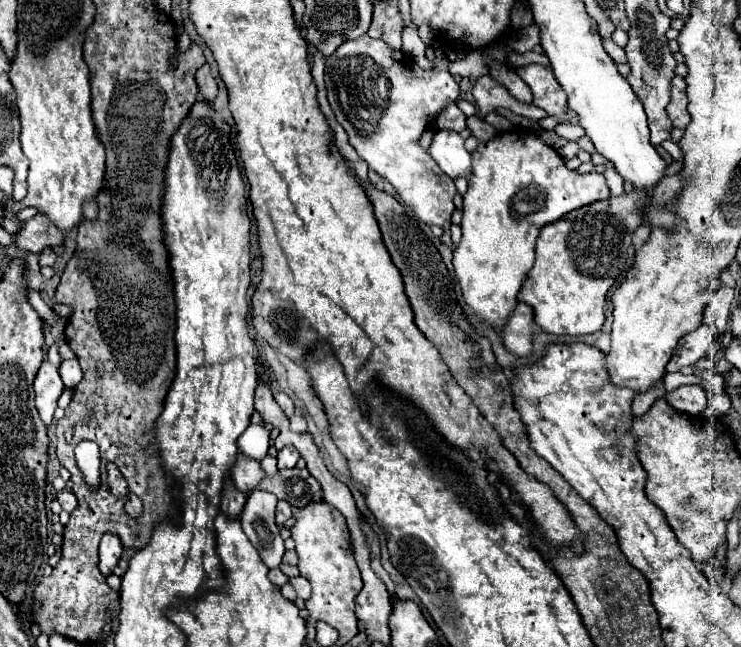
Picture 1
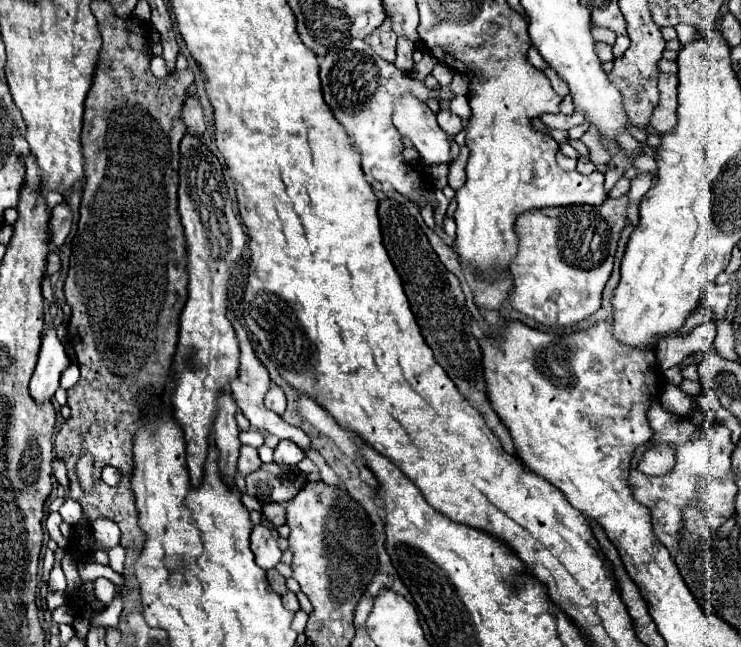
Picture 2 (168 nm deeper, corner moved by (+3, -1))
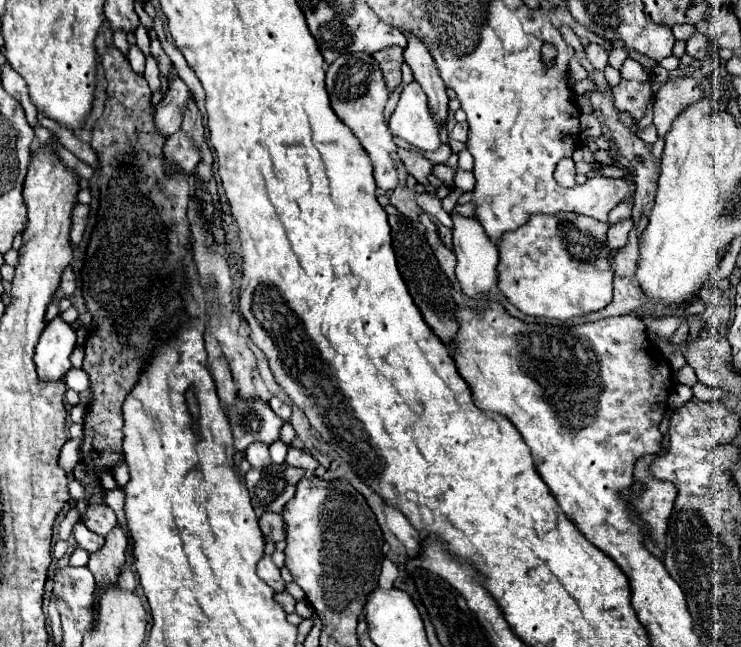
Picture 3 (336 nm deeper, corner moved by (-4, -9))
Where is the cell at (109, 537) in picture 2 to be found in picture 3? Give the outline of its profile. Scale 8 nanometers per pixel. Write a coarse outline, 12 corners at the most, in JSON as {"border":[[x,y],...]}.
{"border":[[88,506],[86,524],[106,536],[116,526],[108,506]]}

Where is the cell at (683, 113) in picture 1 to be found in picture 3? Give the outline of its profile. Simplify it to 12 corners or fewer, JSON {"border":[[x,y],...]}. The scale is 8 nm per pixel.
{"border":[[694,78],[662,84],[654,126],[664,138],[674,118],[702,96]]}

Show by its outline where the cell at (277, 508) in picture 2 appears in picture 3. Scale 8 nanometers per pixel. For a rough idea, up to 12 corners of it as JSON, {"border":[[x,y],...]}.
{"border":[[264,512],[258,520],[266,542],[286,540],[282,514]]}

